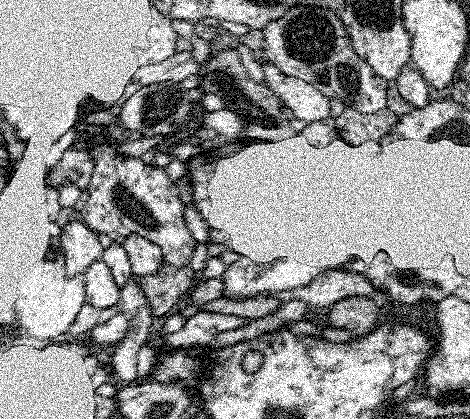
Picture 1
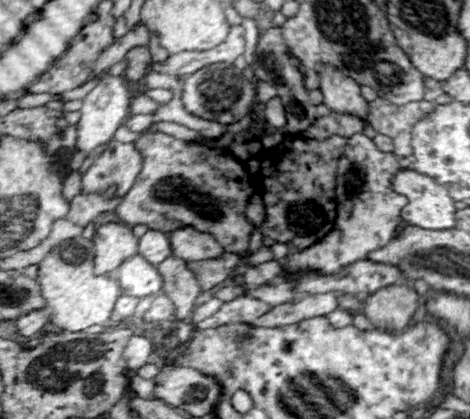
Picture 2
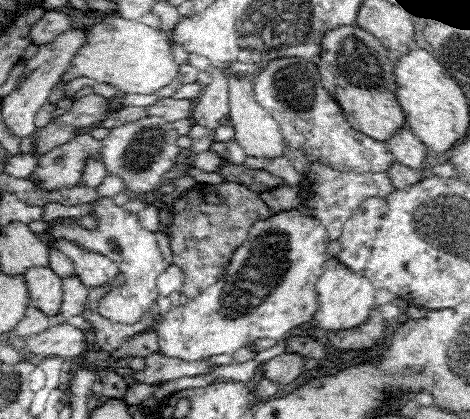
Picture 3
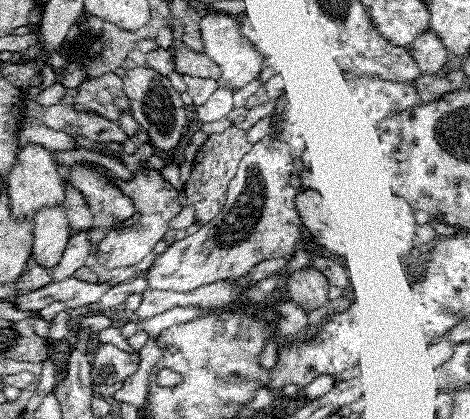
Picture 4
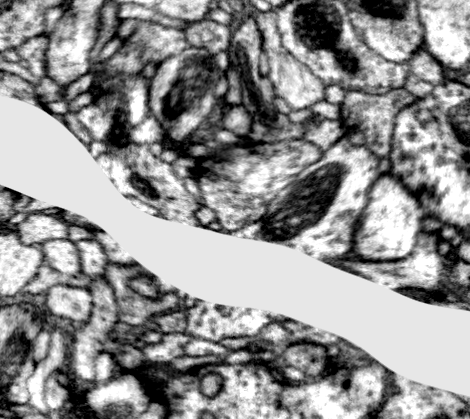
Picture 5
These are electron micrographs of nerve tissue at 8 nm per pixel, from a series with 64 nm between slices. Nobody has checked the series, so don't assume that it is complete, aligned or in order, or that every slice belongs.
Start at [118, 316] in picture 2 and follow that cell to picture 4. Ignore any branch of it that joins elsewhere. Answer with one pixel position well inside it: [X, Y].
[33, 279]

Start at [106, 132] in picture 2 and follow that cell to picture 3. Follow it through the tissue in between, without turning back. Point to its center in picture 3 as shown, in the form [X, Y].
[43, 72]

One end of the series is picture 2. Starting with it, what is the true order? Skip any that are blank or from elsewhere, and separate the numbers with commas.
2, 1, 5, 3, 4

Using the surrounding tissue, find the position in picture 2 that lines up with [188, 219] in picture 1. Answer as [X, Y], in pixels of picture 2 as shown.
[252, 212]

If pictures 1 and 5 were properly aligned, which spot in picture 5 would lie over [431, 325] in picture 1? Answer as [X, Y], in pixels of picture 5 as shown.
[377, 380]

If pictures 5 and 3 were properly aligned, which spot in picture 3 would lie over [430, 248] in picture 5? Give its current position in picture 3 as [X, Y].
[382, 314]

